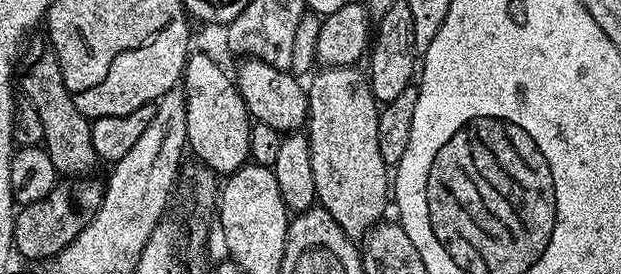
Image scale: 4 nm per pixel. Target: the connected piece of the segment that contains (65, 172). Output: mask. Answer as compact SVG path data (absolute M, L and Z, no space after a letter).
M51 48L40 50L28 62L28 71L19 75L18 90L28 97L27 105L38 112L38 120L42 120L42 143L45 152L54 160L54 168L60 176L88 176L98 166L94 152L94 140L90 140L92 124L90 119L78 108L74 108L74 100L66 88L66 80L62 80L62 68L58 64L58 56Z

